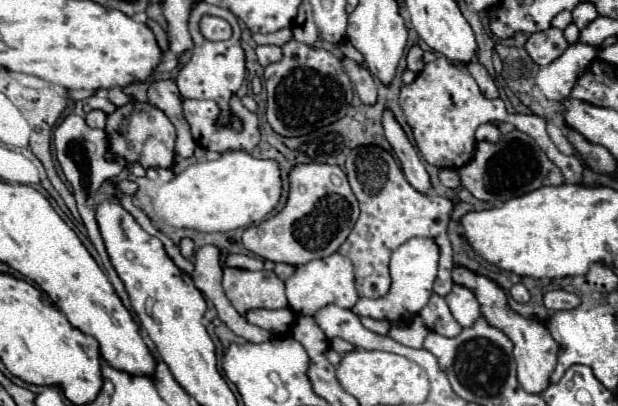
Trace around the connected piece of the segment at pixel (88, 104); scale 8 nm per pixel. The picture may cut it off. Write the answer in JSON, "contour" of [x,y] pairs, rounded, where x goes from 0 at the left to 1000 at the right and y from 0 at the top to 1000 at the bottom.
{"contour":[[[144,236],[138,251],[134,251],[134,271],[138,276],[147,276],[147,271],[163,271],[170,281],[180,281],[186,271],[186,261],[170,241],[170,236]]]}

